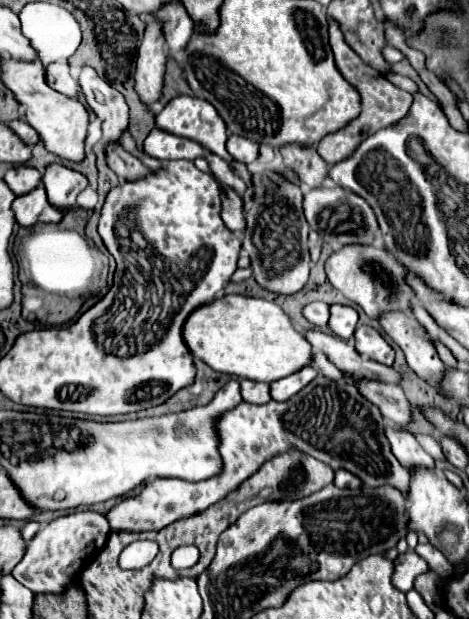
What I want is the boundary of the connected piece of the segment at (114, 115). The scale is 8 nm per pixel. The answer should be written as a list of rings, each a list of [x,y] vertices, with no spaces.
[[[88,66],[82,70],[78,82],[82,92],[86,94],[88,106],[102,122],[104,144],[120,144],[122,134],[128,130],[128,104],[124,102],[124,96]]]

